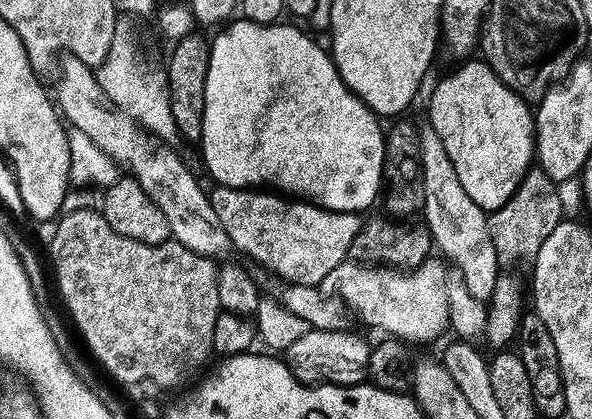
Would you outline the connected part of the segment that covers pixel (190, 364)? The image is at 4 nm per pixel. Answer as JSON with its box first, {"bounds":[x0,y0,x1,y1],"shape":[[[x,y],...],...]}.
{"bounds":[51,209,221,386],"shape":[[[98,209],[69,210],[54,223],[56,226],[55,235],[51,238],[51,262],[55,265],[55,282],[59,285],[59,294],[63,297],[63,302],[67,305],[67,310],[71,313],[84,344],[91,349],[92,356],[119,382],[152,382],[155,386],[179,386],[182,382],[189,381],[206,364],[207,357],[212,357],[213,354],[215,326],[219,323],[221,313],[218,300],[219,271],[216,263],[174,240],[154,246],[138,242],[129,236],[121,236],[121,232],[113,232],[113,228],[109,228],[109,224]]]}

